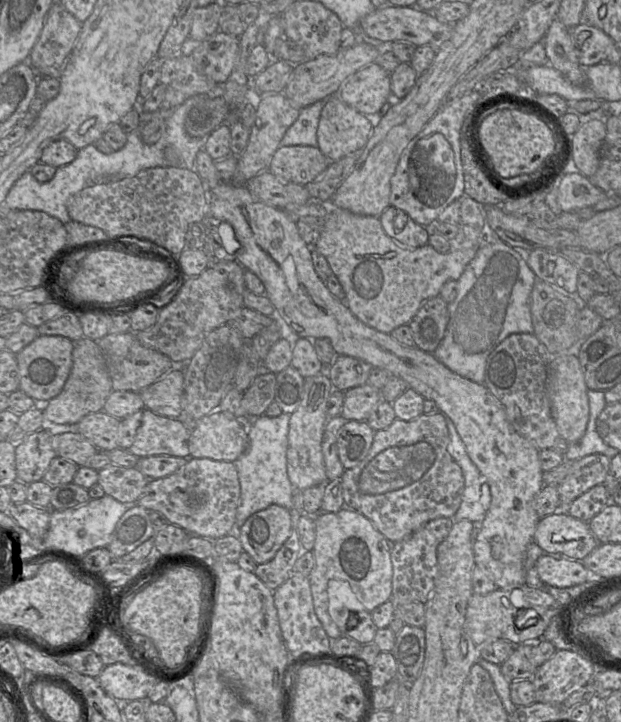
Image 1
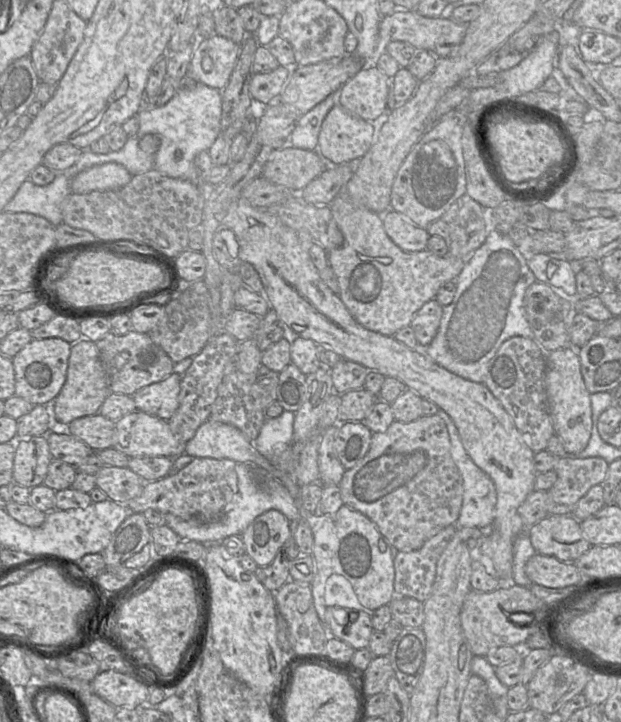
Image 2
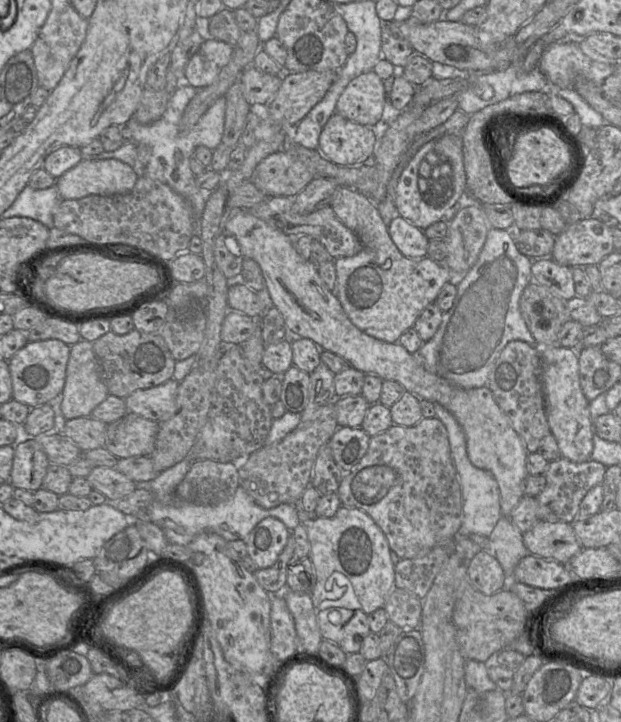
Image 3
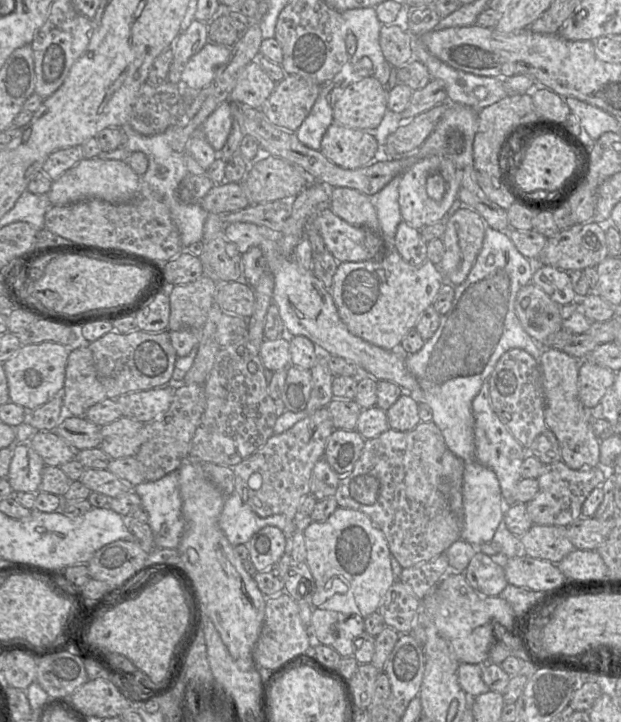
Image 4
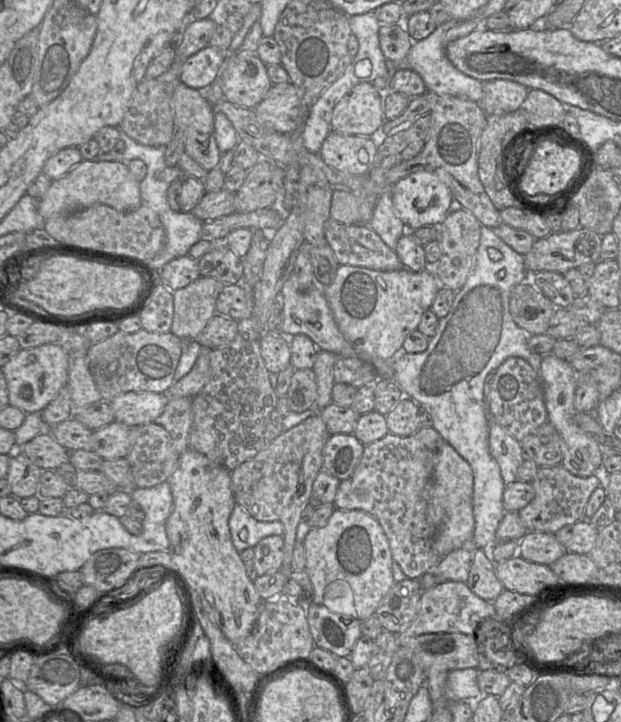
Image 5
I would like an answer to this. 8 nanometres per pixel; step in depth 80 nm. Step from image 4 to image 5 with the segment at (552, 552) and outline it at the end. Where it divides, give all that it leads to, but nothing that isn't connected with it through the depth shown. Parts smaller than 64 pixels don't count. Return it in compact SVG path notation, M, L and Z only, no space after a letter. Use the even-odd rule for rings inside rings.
M528 531L519 541L517 555L527 561L550 566L567 553L554 533Z

